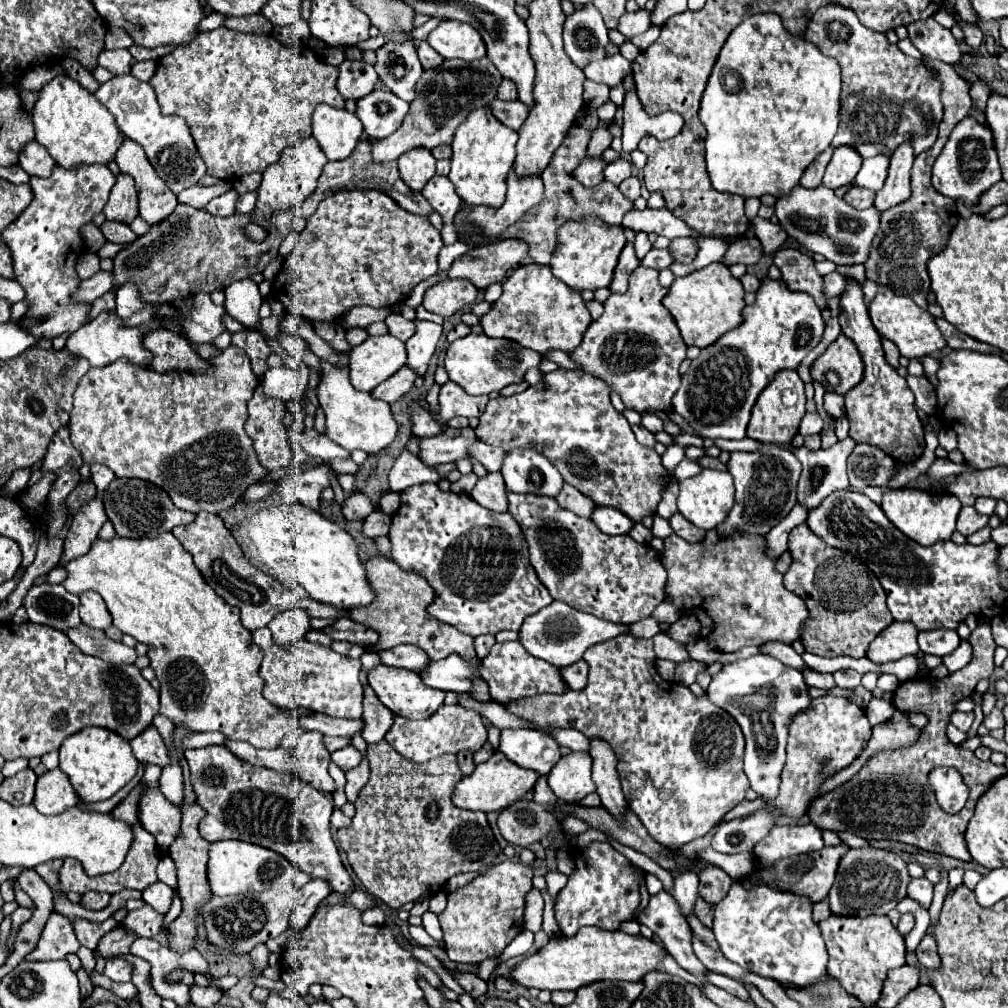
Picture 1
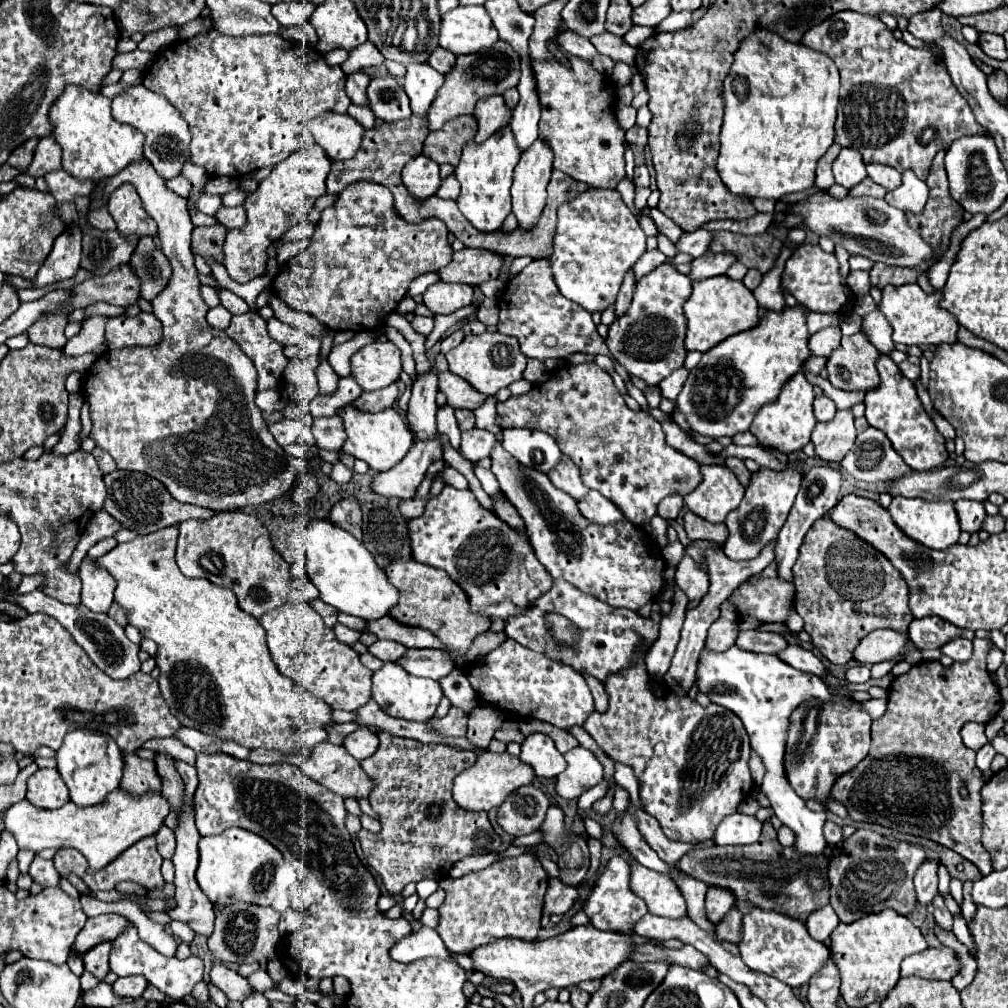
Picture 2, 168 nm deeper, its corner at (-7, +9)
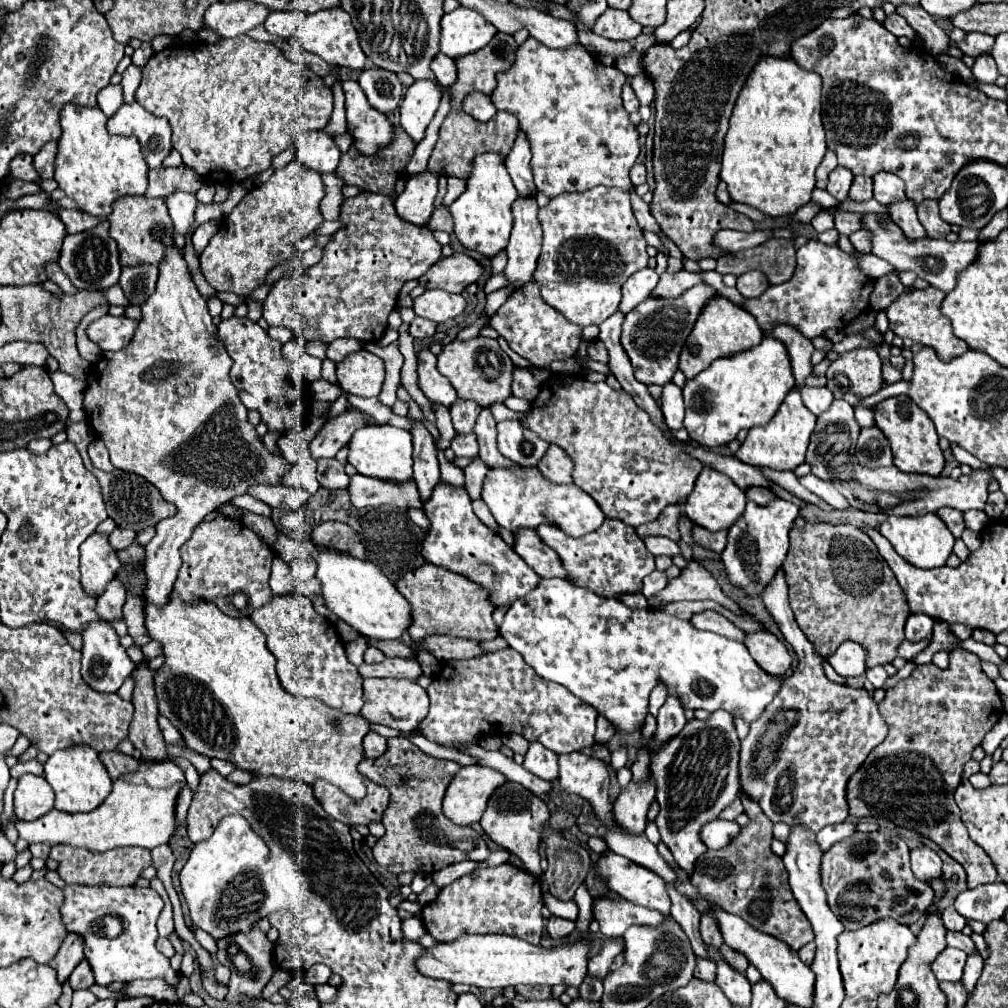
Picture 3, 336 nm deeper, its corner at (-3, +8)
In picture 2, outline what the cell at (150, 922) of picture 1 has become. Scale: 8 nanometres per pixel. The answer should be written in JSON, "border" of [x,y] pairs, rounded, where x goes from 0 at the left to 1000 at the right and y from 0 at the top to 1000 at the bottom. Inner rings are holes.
{"border":[[[100,907],[94,911],[86,911],[84,919],[80,921],[80,925],[76,927],[70,944],[82,948],[84,944],[88,944],[92,938],[100,937],[100,935],[110,935],[110,931],[116,931],[118,925],[122,925],[130,915],[124,913],[122,909],[116,907]]]}

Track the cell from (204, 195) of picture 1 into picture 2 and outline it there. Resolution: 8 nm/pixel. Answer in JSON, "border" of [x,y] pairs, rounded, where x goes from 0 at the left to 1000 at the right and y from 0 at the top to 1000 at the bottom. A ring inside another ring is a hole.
{"border":[[[180,173],[170,177],[170,179],[166,179],[166,185],[170,187],[170,190],[174,190],[178,194],[188,194],[188,190],[189,190],[189,181]]]}

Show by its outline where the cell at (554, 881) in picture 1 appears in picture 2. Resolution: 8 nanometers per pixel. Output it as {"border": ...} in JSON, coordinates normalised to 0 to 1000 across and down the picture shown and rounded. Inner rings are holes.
{"border":[[[553,871],[545,873],[545,881],[541,887],[541,899],[539,905],[541,907],[563,907],[570,897],[574,895],[574,887],[570,881],[559,879],[559,875],[555,875]]]}

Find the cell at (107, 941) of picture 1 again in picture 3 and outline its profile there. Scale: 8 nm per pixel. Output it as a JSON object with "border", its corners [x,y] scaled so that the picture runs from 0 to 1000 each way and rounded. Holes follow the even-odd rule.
{"border":[[[82,951],[82,953],[74,959],[74,963],[70,965],[68,973],[70,973],[70,979],[72,979],[72,981],[88,981],[88,979],[94,975],[94,969],[90,967],[90,957],[86,955],[86,951]]]}

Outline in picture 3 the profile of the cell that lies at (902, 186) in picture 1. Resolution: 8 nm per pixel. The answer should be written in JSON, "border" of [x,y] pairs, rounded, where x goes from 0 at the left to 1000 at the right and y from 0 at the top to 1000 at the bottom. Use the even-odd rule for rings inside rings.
{"border":[[[894,197],[892,201],[882,201],[880,205],[882,205],[882,215],[898,229],[898,233],[904,239],[918,235],[918,227],[910,217],[908,201],[904,201],[902,197]]]}

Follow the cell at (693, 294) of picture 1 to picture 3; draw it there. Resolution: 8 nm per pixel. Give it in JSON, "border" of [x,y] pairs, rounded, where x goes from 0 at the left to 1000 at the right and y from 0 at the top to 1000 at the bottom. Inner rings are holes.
{"border":[[[707,293],[703,297],[701,305],[697,305],[697,309],[693,311],[693,316],[689,318],[688,328],[678,342],[674,366],[680,370],[682,376],[686,376],[691,370],[695,370],[699,364],[703,364],[709,356],[727,352],[731,348],[745,346],[755,336],[757,336],[757,328],[755,328],[751,316],[747,316],[747,313],[743,313],[743,309],[739,309],[735,303],[729,303],[727,299],[723,299],[717,293]]]}

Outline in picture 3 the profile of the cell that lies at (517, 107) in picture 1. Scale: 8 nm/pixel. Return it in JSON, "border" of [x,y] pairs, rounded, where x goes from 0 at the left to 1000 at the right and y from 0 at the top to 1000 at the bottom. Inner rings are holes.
{"border":[[[467,92],[467,94],[463,94],[461,100],[459,100],[459,110],[465,112],[469,118],[477,120],[477,122],[485,120],[493,112],[491,104],[487,102],[487,96],[483,96],[479,92]]]}

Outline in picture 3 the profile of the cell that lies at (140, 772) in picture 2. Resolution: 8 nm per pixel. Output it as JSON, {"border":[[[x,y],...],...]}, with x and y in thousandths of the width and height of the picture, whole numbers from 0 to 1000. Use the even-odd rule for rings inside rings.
{"border":[[[108,745],[108,747],[98,747],[98,753],[102,755],[102,759],[108,765],[108,771],[114,775],[120,769],[126,769],[130,765],[136,765],[138,755],[134,751],[122,749],[120,745]]]}

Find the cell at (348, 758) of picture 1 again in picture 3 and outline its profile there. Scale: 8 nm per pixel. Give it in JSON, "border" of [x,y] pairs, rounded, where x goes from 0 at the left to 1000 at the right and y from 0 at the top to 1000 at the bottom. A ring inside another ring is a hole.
{"border":[[[366,725],[362,729],[362,733],[360,733],[360,751],[376,751],[376,749],[380,749],[382,743],[384,743],[382,737],[384,737],[382,731]]]}

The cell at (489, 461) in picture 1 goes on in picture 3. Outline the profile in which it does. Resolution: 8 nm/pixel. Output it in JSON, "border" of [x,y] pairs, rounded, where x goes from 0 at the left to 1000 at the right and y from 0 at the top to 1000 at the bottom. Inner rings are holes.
{"border":[[[471,430],[451,432],[447,438],[447,445],[449,445],[451,453],[473,453],[475,439],[471,439]]]}

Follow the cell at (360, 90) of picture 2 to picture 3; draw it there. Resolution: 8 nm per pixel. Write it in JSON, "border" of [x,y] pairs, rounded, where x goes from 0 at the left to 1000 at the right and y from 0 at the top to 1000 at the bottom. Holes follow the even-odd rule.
{"border":[[[340,80],[344,128],[350,132],[354,148],[362,154],[374,152],[390,136],[390,122],[376,110],[372,110],[356,86],[354,80]]]}

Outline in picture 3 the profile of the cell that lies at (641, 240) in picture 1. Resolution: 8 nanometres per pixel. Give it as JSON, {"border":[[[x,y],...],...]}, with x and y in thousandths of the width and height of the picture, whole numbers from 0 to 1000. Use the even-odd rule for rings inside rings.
{"border":[[[640,265],[640,267],[632,269],[630,273],[626,273],[618,281],[618,299],[616,299],[614,307],[618,311],[626,309],[630,303],[634,303],[638,297],[642,297],[642,293],[646,293],[652,279],[654,279],[654,273],[646,265]]]}

